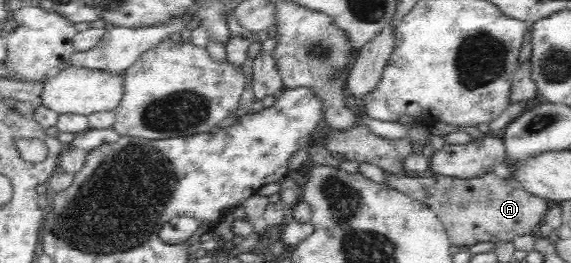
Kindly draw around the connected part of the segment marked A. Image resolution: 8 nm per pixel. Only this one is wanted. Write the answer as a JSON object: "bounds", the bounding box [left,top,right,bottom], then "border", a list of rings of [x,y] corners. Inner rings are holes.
{"bounds":[384,172,550,246],"border":[[[493,172],[483,174],[476,178],[454,178],[436,175],[431,177],[408,177],[404,175],[384,176],[384,184],[391,189],[407,194],[416,201],[427,204],[437,216],[437,219],[446,229],[452,246],[474,246],[478,242],[498,242],[498,240],[512,241],[515,236],[528,234],[538,228],[543,217],[550,207],[550,203],[543,198],[534,196],[522,188],[520,184],[515,188],[504,177],[500,178]]]}

